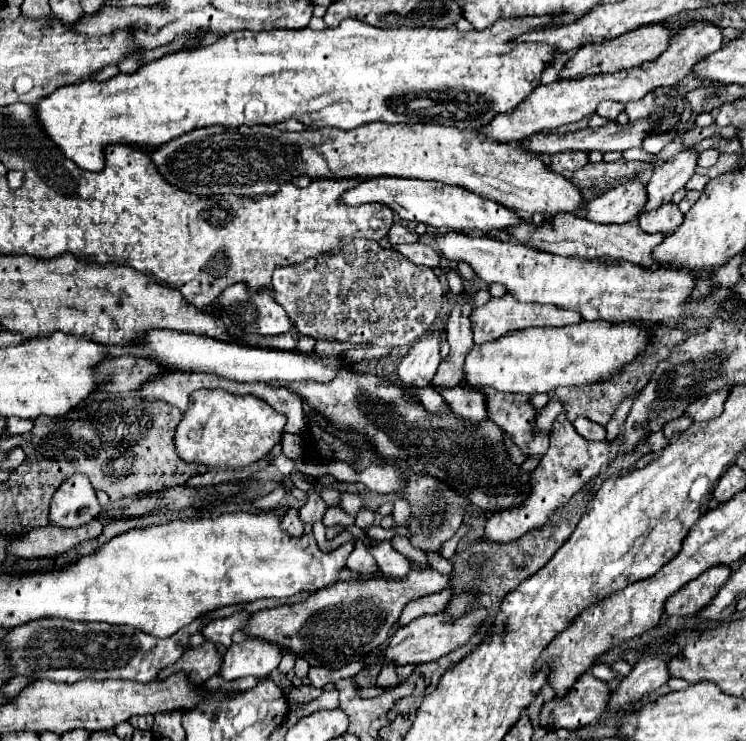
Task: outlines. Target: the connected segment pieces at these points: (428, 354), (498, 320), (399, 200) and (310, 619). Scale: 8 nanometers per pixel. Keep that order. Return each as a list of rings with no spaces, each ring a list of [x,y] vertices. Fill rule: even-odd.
[[[438,326],[424,340],[416,340],[408,354],[402,358],[398,366],[398,376],[404,388],[426,388],[430,386],[440,358],[440,336],[444,334],[444,326]]]
[[[504,294],[500,298],[492,298],[488,304],[476,308],[472,312],[472,324],[474,324],[474,344],[484,344],[490,340],[496,340],[508,332],[522,330],[522,328],[536,328],[536,326],[564,326],[564,324],[576,324],[580,322],[580,312],[564,310],[558,306],[542,306],[542,304],[524,304],[514,300],[514,296]]]
[[[378,176],[370,180],[362,180],[356,188],[342,194],[342,200],[350,206],[366,204],[366,202],[380,202],[390,206],[400,218],[408,222],[424,222],[434,228],[448,228],[458,232],[480,230],[482,234],[494,236],[496,232],[504,232],[512,226],[520,224],[520,216],[488,198],[482,198],[474,192],[468,192],[458,186],[448,186],[442,182],[428,182],[416,178],[394,178],[394,176]]]
[[[432,568],[412,570],[402,578],[390,578],[382,574],[354,576],[350,580],[322,588],[302,602],[254,612],[242,632],[246,636],[262,638],[280,644],[282,648],[290,648],[310,666],[326,666],[330,670],[338,670],[350,662],[360,660],[364,650],[368,654],[370,650],[384,644],[390,628],[410,600],[442,592],[450,588],[450,582],[452,576],[440,574]]]

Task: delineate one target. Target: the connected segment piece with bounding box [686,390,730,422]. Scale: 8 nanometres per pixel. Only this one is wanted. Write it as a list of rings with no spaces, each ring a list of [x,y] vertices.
[[[720,390],[720,392],[712,392],[710,396],[702,396],[702,400],[692,402],[686,412],[694,418],[694,422],[712,420],[712,418],[716,418],[722,412],[728,394],[730,394],[728,390]]]

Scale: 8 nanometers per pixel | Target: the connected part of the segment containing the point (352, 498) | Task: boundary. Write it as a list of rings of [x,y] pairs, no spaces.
[[[342,492],[340,494],[340,502],[338,502],[338,506],[342,508],[342,510],[346,510],[348,514],[356,514],[362,506],[364,506],[364,498],[360,496],[360,494],[352,494],[352,492]]]

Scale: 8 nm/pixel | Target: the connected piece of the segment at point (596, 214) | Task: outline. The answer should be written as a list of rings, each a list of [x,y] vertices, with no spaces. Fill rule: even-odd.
[[[634,178],[590,200],[586,206],[586,218],[604,224],[626,224],[644,212],[646,200],[646,184]]]

